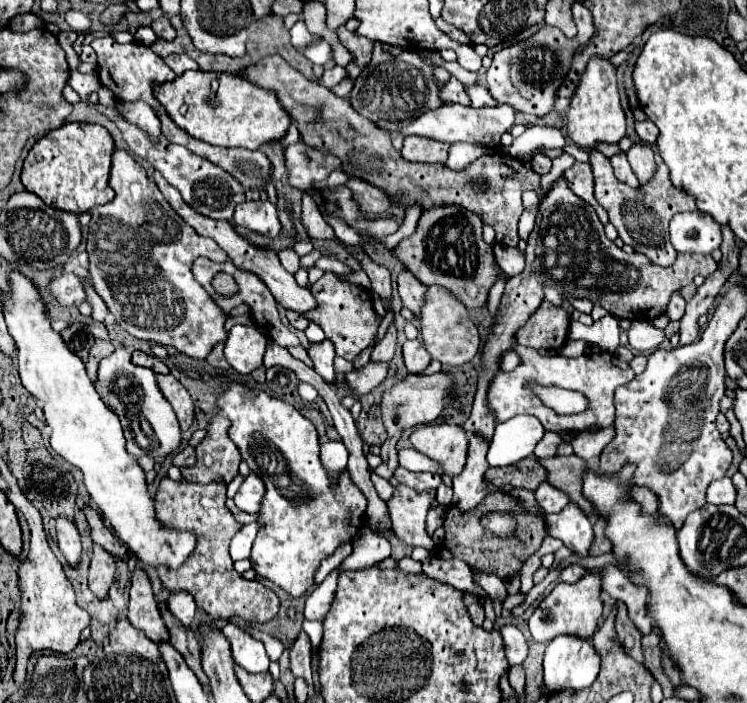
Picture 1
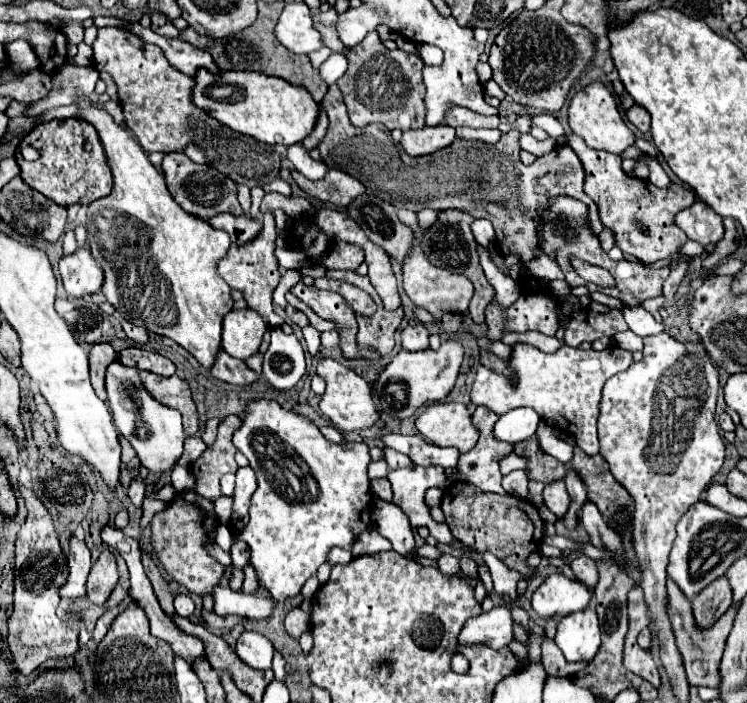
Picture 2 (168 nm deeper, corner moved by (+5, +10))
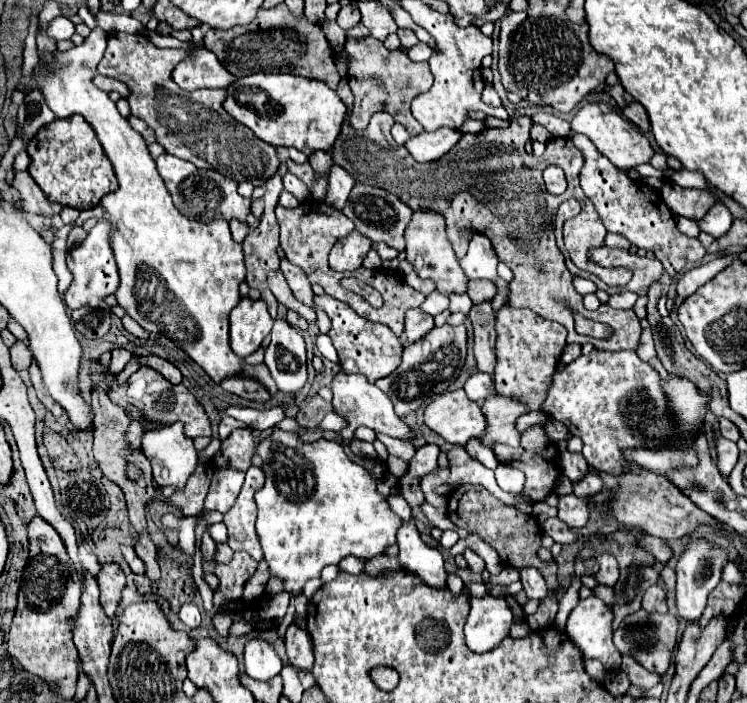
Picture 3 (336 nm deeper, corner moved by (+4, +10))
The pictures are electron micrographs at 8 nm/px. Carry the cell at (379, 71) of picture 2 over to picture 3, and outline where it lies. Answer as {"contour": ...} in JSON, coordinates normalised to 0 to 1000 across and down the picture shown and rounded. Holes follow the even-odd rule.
{"contour":[[[489,51],[483,57],[465,54],[462,71],[470,80],[467,122],[475,137],[473,156],[470,156],[470,179],[475,185],[489,185],[502,159],[521,159],[529,168],[529,174],[534,174],[537,179],[545,182],[545,188],[550,193],[564,191],[566,179],[550,162],[550,142],[558,134],[572,131],[572,125],[577,125],[580,108],[574,102],[574,91],[572,88],[550,88],[542,74],[537,74],[537,71],[523,74],[513,65],[510,57],[505,57],[499,51]]]}

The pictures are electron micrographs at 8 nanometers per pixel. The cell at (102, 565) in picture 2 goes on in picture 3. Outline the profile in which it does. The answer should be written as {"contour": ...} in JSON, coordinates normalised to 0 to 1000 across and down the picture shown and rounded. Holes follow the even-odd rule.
{"contour":[[[141,802],[130,819],[135,839],[135,862],[146,879],[154,876],[162,856],[162,842],[167,836],[167,817],[157,802]]]}

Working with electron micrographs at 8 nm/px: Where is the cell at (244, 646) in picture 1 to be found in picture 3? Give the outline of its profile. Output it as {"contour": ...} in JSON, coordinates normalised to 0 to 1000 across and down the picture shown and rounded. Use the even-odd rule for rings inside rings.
{"contour":[[[336,910],[328,919],[328,956],[349,970],[363,967],[379,950],[379,942],[368,930],[368,925],[352,910]]]}

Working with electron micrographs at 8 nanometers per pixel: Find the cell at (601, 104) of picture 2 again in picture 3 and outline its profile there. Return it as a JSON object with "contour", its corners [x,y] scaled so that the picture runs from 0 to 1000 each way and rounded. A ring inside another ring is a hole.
{"contour":[[[802,145],[802,148],[783,148],[772,165],[767,168],[764,174],[764,182],[767,188],[775,188],[775,191],[783,191],[794,205],[797,211],[813,222],[829,242],[845,242],[855,233],[869,233],[869,228],[874,225],[877,213],[871,211],[866,193],[845,174],[837,174],[823,156],[821,151],[810,148],[810,145]]]}

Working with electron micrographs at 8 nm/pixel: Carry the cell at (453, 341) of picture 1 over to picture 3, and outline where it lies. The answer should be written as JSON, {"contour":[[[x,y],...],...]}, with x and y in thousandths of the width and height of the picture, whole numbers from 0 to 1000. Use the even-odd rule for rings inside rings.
{"contour":[[[577,296],[558,299],[545,319],[542,327],[542,344],[545,344],[545,373],[556,378],[556,387],[561,395],[577,395],[585,404],[585,413],[593,418],[604,415],[625,415],[625,393],[617,387],[617,378],[609,367],[609,358],[604,353],[604,344],[596,333],[596,310],[590,302],[582,302]]]}

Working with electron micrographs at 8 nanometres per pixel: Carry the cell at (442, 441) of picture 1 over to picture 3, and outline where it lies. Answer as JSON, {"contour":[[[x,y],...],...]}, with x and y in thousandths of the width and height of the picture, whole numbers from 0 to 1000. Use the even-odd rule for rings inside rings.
{"contour":[[[606,555],[606,558],[596,558],[588,560],[572,580],[569,580],[569,603],[582,612],[590,623],[596,623],[604,632],[622,632],[628,623],[639,623],[649,615],[652,600],[649,592],[644,586],[644,578],[633,569],[625,566],[622,555]]]}

